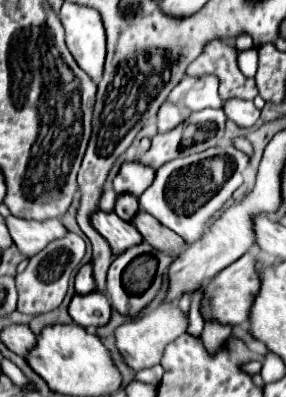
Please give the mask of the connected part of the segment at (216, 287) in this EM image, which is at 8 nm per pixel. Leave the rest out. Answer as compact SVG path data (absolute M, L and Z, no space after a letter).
M244 254L244 256L240 256L240 260L232 262L222 272L218 272L210 280L210 284L204 288L204 298L202 298L202 306L200 306L202 318L224 324L224 326L236 326L236 324L246 322L250 316L252 302L260 288L260 278L258 278L256 268L258 268L256 260L248 254Z

